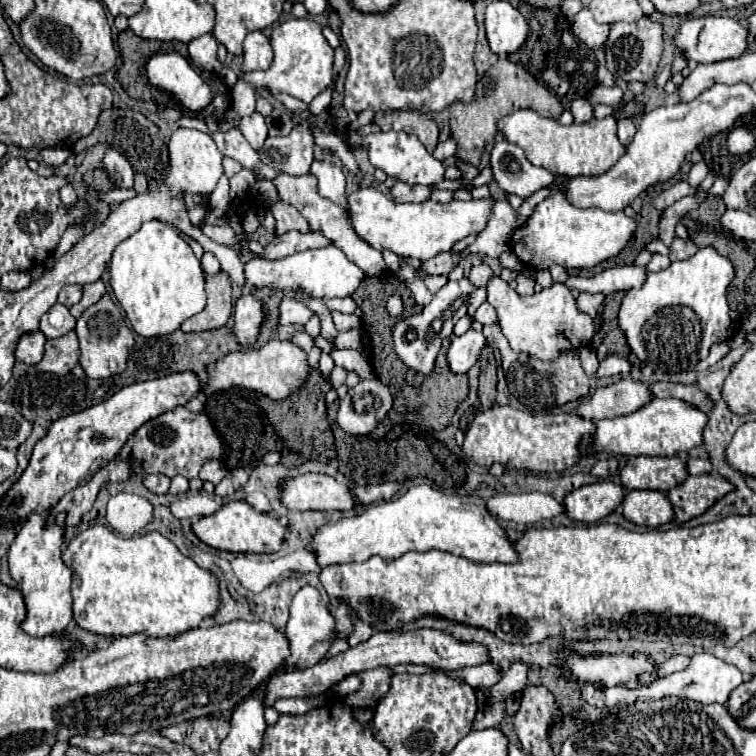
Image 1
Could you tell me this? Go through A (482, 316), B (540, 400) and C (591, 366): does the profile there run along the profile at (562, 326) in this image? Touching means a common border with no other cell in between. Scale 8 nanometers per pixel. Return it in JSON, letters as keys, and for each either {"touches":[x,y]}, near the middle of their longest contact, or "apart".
{"A":{"touches":[494,308]},"B":{"touches":[528,353]},"C":{"touches":[584,345]}}

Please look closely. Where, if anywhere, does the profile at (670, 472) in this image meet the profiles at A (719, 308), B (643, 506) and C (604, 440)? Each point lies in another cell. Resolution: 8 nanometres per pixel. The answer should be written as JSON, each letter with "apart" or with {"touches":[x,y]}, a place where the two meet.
{"A":"apart","B":{"touches":[648,488]},"C":{"touches":[656,455]}}

